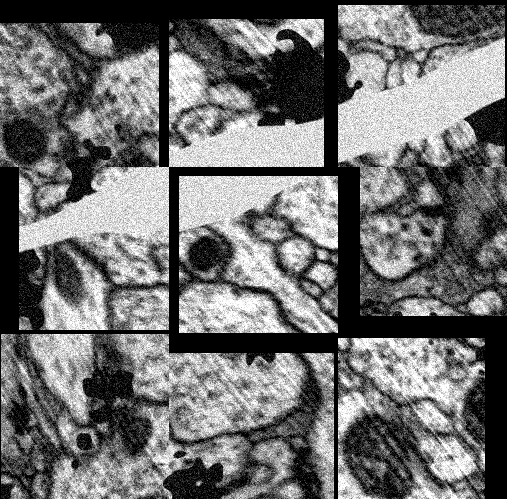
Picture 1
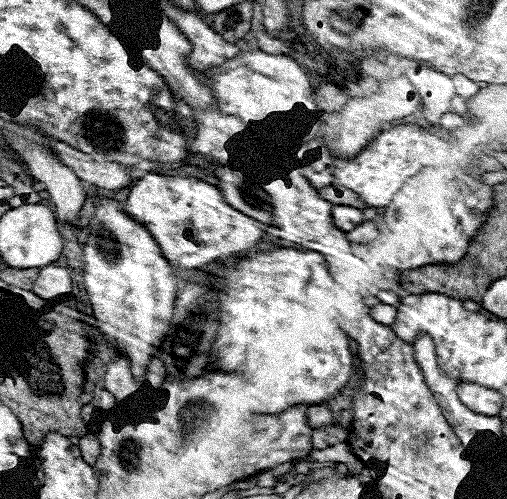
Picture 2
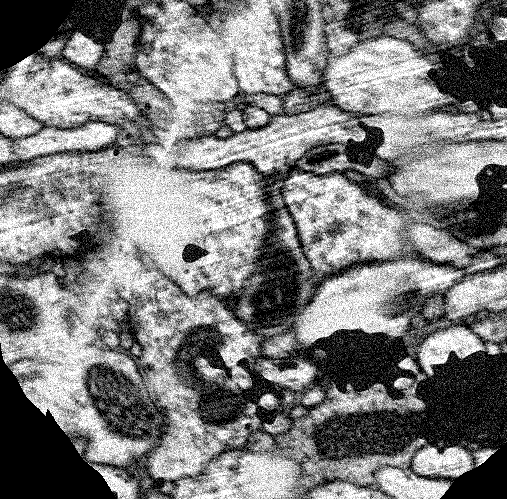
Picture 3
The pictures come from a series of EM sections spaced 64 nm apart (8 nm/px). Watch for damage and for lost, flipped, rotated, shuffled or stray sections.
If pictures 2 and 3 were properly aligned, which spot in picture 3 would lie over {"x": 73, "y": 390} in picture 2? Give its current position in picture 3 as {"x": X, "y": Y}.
{"x": 314, "y": 423}

